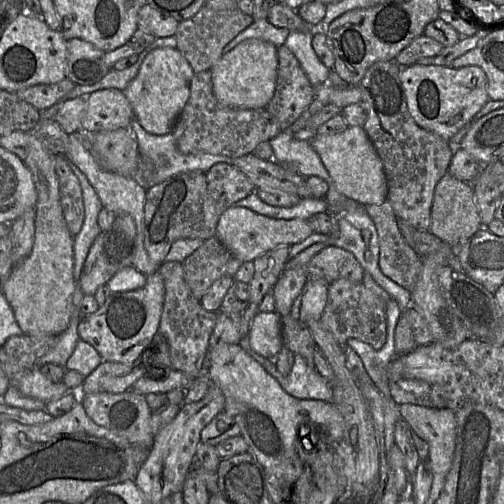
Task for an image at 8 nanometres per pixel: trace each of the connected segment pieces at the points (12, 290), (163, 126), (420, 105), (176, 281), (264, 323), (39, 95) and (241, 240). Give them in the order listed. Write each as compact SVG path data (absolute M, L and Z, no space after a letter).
M32 132L26 133L28 133L28 145L24 164L31 172L37 192L34 243L31 253L13 265L1 286L1 291L24 334L60 335L69 325L72 296L75 291L73 236L67 228L60 205L54 157L45 150Z
M158 48L145 57L135 78L122 92L131 105L133 118L146 132L155 135L172 132L189 98L193 75L190 64L177 49Z
M414 64L402 67L400 79L409 113L417 125L448 142L490 100L487 76L479 66L453 68Z
M164 261L158 272L165 288L158 333L168 342L172 369L185 374L199 374L204 371L204 360L216 325L217 313L206 311L193 296L184 280L182 263Z
M259 311L248 336L253 351L262 357L274 358L283 347L281 316L277 312Z
M64 78L54 84L38 84L16 92L16 95L37 110L44 110L56 103L63 103L72 92L75 83Z
M229 206L218 221L215 237L240 261L253 262L277 247L300 243L312 233L310 219L274 219L244 207Z

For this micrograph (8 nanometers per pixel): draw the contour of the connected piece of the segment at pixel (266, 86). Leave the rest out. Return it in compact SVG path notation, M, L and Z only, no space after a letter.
M247 39L224 53L210 71L213 93L228 107L264 109L274 95L278 69L277 47L268 41Z

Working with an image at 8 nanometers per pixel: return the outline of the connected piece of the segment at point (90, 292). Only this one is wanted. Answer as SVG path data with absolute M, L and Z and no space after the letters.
M117 214L109 231L101 231L89 248L79 278L83 295L94 296L99 287L106 285L108 280L121 268L132 266L136 226L128 214Z

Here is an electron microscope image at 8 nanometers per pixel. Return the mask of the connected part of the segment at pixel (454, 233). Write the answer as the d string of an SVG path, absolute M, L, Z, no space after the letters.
M447 172L435 187L431 207L430 231L457 250L481 227L478 206L472 185L456 179Z

